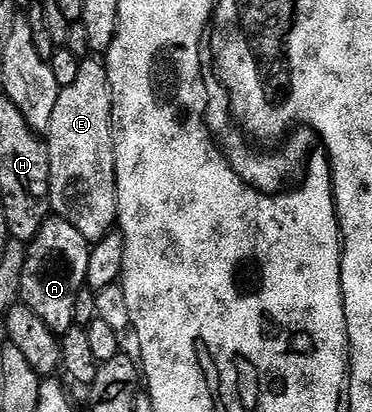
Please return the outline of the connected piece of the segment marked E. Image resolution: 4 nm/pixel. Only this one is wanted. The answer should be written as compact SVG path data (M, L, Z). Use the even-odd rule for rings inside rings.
M87 57L79 64L79 72L73 85L62 88L57 97L57 106L53 108L53 117L49 117L49 129L45 133L45 142L47 144L47 156L49 157L49 185L51 186L51 211L56 216L65 221L69 221L69 225L73 225L73 229L77 229L77 233L81 233L81 237L85 237L87 242L95 244L101 241L101 237L105 237L116 226L119 218L119 198L117 197L117 177L115 176L115 142L113 141L113 125L111 124L111 90L109 89L109 77L107 76L106 66L102 62L99 63L95 57Z

